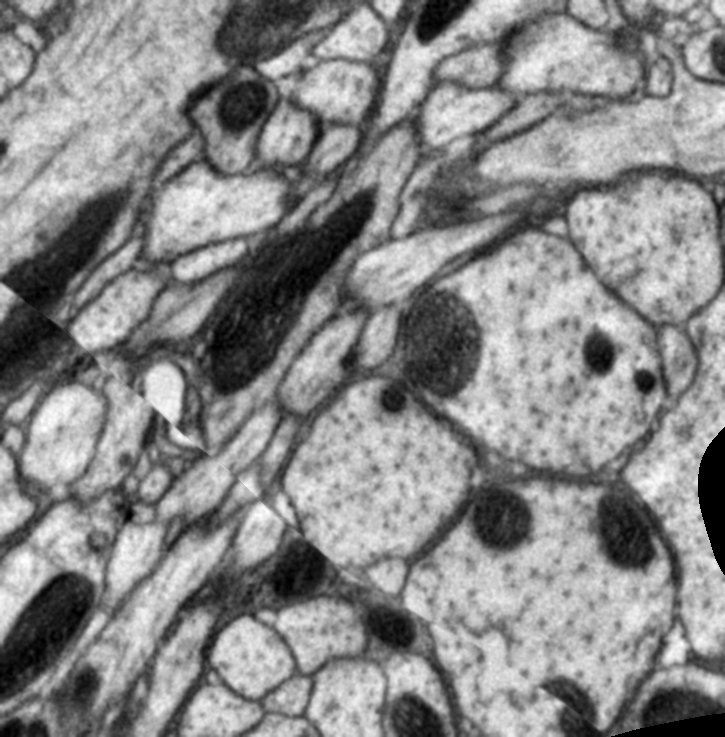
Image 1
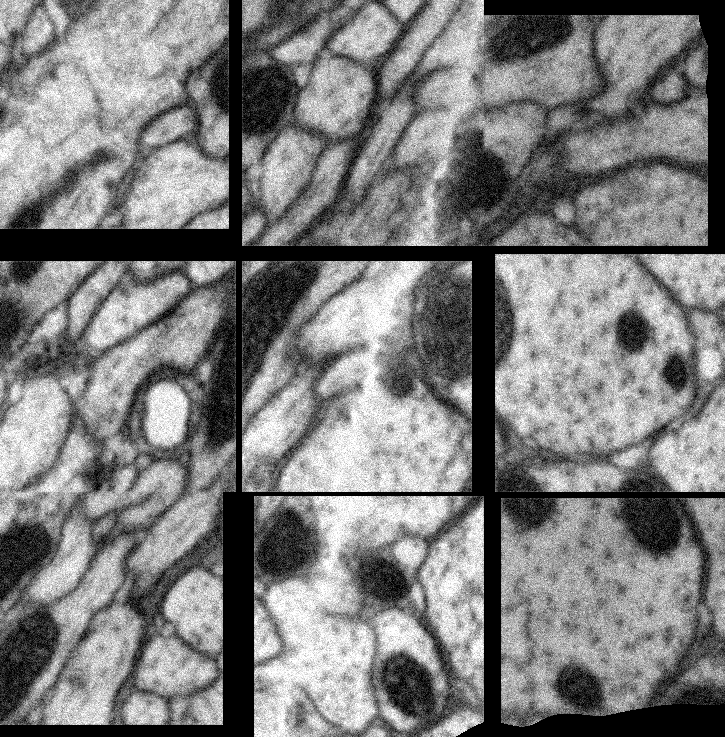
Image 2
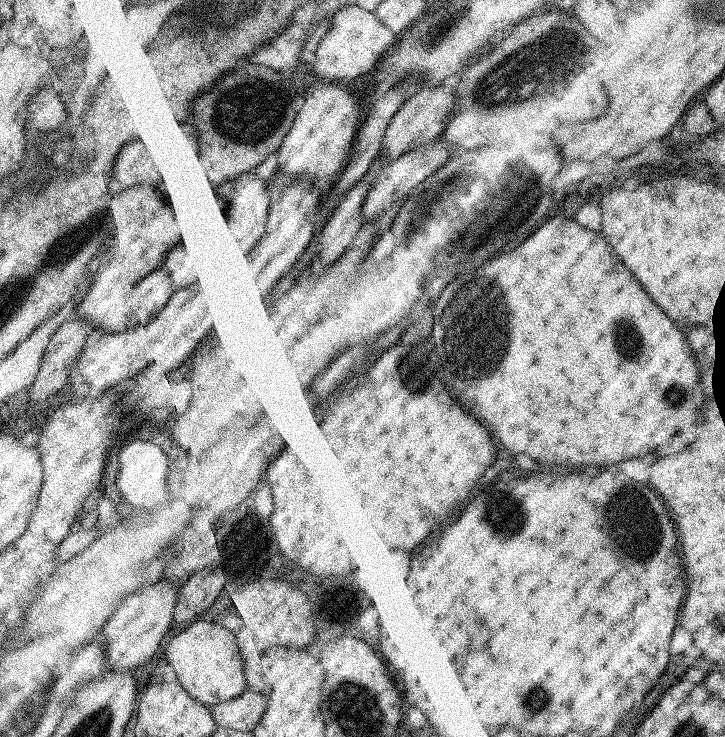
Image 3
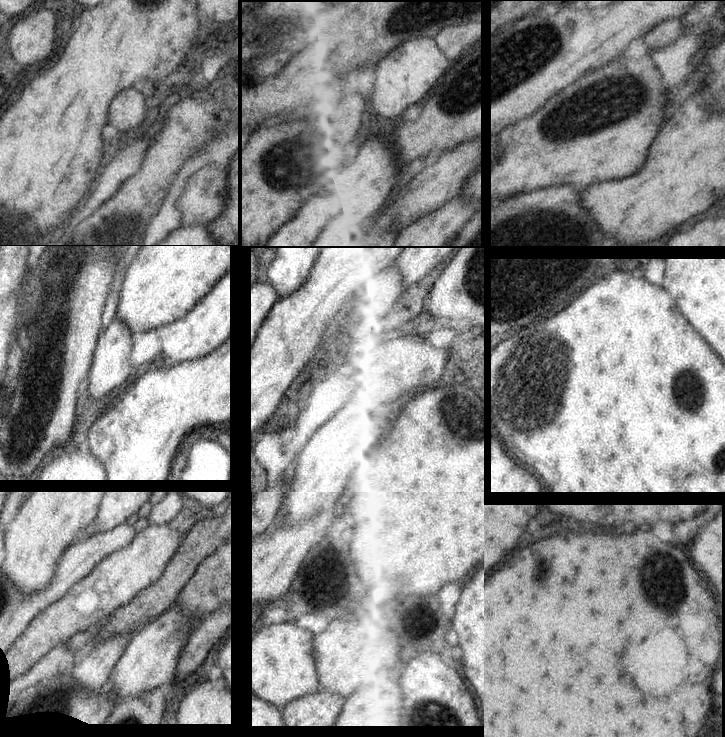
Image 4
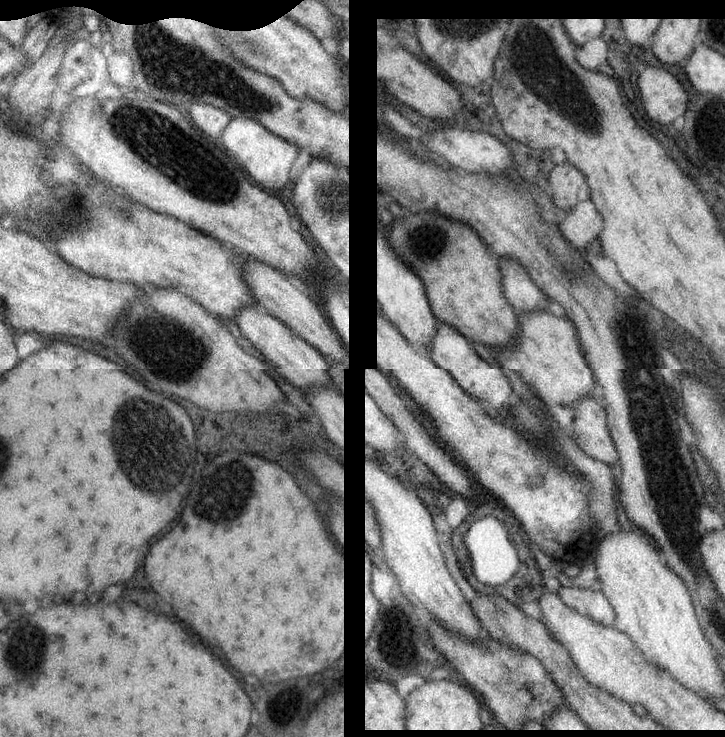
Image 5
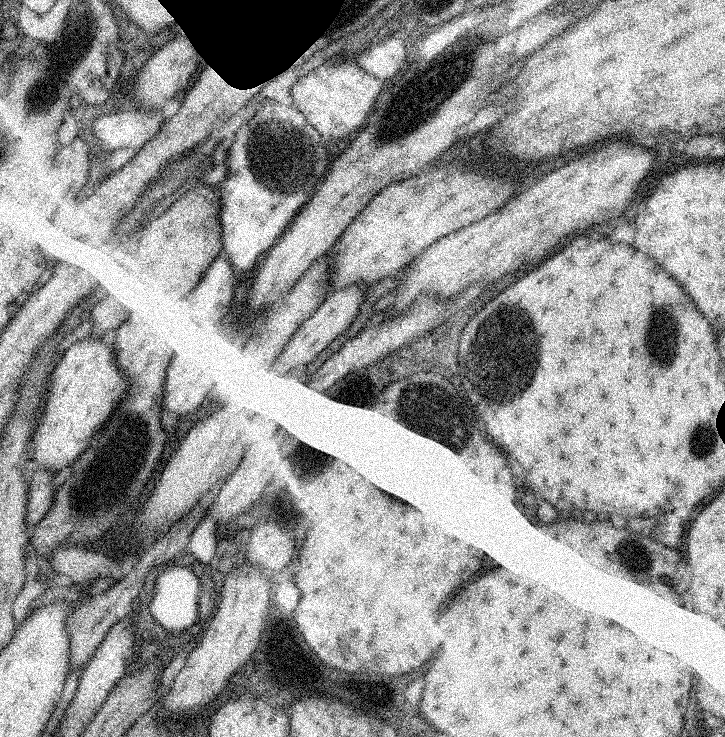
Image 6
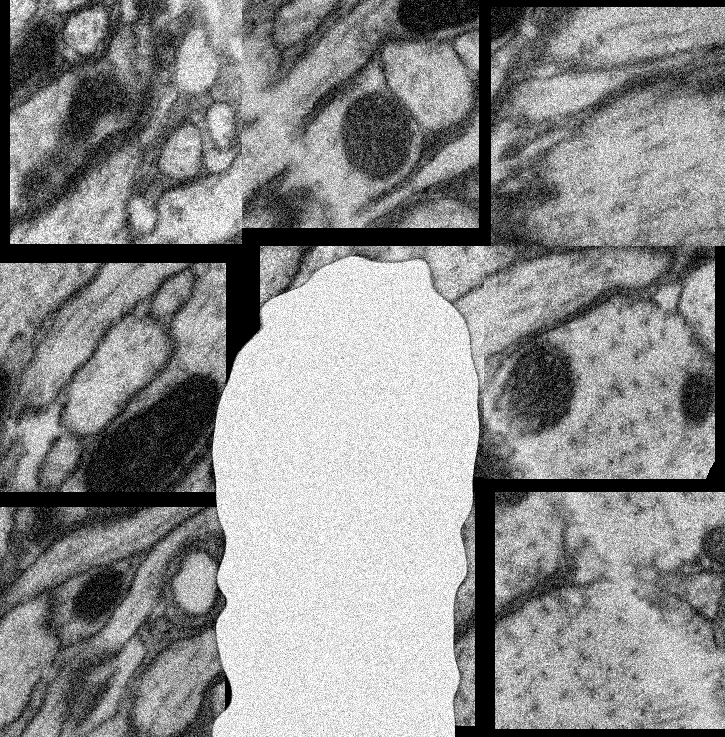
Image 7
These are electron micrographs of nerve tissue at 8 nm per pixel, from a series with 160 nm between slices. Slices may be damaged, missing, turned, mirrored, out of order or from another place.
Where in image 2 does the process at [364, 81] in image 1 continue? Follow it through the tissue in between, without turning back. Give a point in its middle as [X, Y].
[336, 103]

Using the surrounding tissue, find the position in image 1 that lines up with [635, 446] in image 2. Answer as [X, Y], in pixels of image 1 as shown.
[615, 454]

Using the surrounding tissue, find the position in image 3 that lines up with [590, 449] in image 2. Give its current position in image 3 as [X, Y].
[578, 466]

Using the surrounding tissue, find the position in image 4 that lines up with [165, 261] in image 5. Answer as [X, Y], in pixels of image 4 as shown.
[518, 178]

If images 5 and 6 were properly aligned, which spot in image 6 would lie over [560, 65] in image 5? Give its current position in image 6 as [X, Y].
[62, 33]

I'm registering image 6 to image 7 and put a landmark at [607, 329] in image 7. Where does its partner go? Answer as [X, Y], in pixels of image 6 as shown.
[567, 270]

